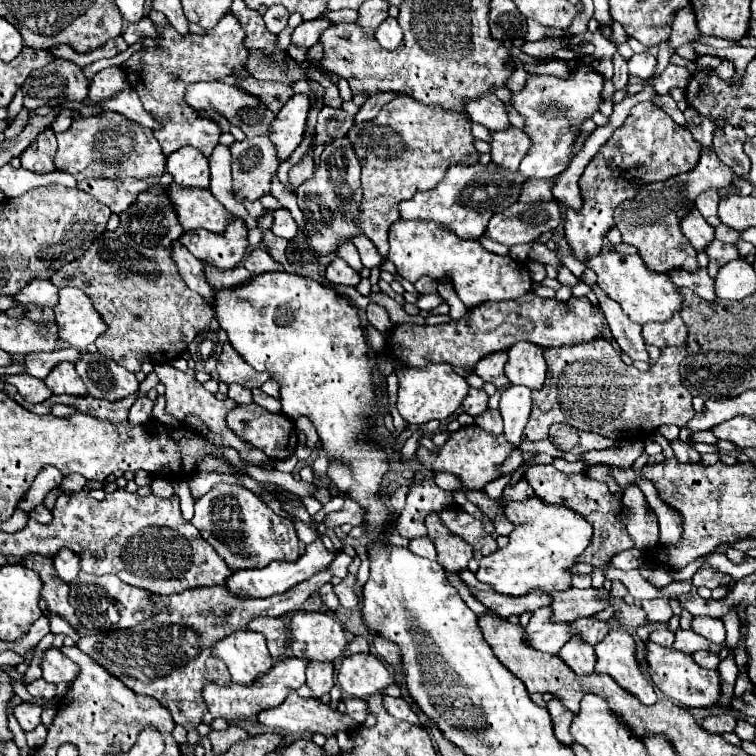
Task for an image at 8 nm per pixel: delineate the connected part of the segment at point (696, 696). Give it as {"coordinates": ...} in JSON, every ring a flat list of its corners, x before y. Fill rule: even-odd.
{"coordinates":[[648,641,646,651,648,651,646,659,650,665,650,677,652,677,654,685,666,697,670,697,676,705,680,705,680,707,712,707,712,705,716,705,716,701,722,695,722,681,720,681,718,671,702,669,690,655,680,653,676,649,660,647,652,641]]}

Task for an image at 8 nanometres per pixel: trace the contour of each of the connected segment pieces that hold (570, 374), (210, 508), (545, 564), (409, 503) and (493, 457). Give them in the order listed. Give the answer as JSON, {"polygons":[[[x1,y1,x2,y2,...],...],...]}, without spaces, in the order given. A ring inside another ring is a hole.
{"polygons":[[[604,339,544,349,548,377,540,391,532,391,534,405,524,429,524,439,548,439,552,423,568,423,580,431,628,441,648,439,660,425,672,423,684,427,692,419,692,395,682,385,678,369,686,355,686,345,662,349,660,359,650,371,638,371,624,365,618,351]],[[230,483,214,485,206,495,196,499,194,509,196,509,192,517,194,527,226,559,230,569,254,569,254,567,264,567,272,561,296,561,300,557,300,539,294,529,294,523,276,515,258,495,240,485,230,485]],[[532,495,526,501,510,501,504,505,508,521,514,525,510,543,496,553,482,557,476,579,490,583,498,593,524,595,536,587,546,591,566,591,572,587,572,569,586,551,592,537,592,525,566,505,552,505]],[[426,477,422,485,410,485,408,497,406,497,406,507,400,513,396,521,396,531,406,537,406,539,416,539,426,535,426,525,424,519,432,511,442,511,454,505,452,493,446,493]],[[470,425,454,433,448,433,448,441,442,447,438,447,438,451,430,451,418,445,416,457,432,473,442,473,442,471,454,473,462,481,462,485,466,485,466,489,482,489,488,481,500,475,500,467,510,455,510,451,512,451,512,445,504,439,504,435,492,437,478,425]]]}

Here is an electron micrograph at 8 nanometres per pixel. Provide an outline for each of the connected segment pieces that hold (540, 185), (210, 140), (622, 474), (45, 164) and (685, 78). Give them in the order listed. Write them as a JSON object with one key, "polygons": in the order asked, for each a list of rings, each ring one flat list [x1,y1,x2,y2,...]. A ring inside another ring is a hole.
{"polygons":[[[554,179,526,181,526,185,522,187,522,193,520,193,520,201,534,203,534,201,550,201,550,199,554,199,552,183,554,183]],[[226,13,206,35,178,35,172,25,158,27,158,31,162,35,160,43,146,39,144,49,124,61,122,69,132,89,138,93,142,107,160,123,160,127,154,129,154,137,158,139,164,155,192,145,210,157,212,149,218,145,222,131,210,117,202,117,200,111,186,107,184,93,192,83,218,81,238,69,244,69,248,57,248,49,244,45,246,33,232,13],[156,45,162,49,158,51]],[[612,469,612,477,614,477,614,479,616,479,616,483,620,485,620,493,624,493,624,489,626,489,630,483,634,483,634,479,636,479,636,475,634,475,634,471,632,471,632,469,628,469,628,471]],[[46,129,46,133,38,135,38,141,34,141,34,145,22,151,20,163,24,169,36,171,36,173,54,171,54,149,56,149,54,131]],[[669,64,652,82,652,86,658,94,665,95,674,87,686,88,691,76,684,67]]]}

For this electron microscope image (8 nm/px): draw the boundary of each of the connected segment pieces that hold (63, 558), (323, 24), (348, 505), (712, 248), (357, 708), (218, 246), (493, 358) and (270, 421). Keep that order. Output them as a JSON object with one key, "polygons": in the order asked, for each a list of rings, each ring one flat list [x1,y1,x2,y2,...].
{"polygons":[[[60,549,58,555,54,557,54,565,56,565,56,571,58,571,60,579,64,579,66,583,74,581,74,577,80,571,80,559,70,549]],[[314,19,314,21,302,21,298,27,292,29,292,35,290,35,290,41,294,45,300,45,300,47,312,47,314,43,318,43,320,35,324,29,330,27,330,21,328,19]],[[346,499,344,507,336,513,330,513,326,515,324,519,324,525,326,527,334,527,334,525,344,525,344,523,350,523,350,525,364,525,364,515,366,511,360,507,360,503,356,503,354,499]],[[714,239,714,241,708,245,706,255,708,255,708,259,710,259,708,273,710,273,712,279,716,279,716,275,718,275,718,271,720,271,722,265,726,265,728,261,732,261,734,257,740,257,736,245,722,243,722,241,718,241,718,239]],[[342,695,342,699,346,703,346,715,352,717,356,723,362,723,362,719,368,713,366,701,364,699,356,699,356,697,346,697,346,695]],[[232,215,222,233,210,231,186,231,180,243,200,261,216,265,220,269,236,267,248,251,248,225,242,217]],[[502,351,502,353,490,353,490,357,484,357,482,361,478,361,478,365,476,365,474,371,476,371,476,375,480,375,488,383,494,383,498,387,508,385,510,381,504,375,506,359,508,359,506,351]],[[250,403,232,409,226,421,238,437,260,447,270,459,288,459,296,449,296,427,284,413,270,413]]]}

